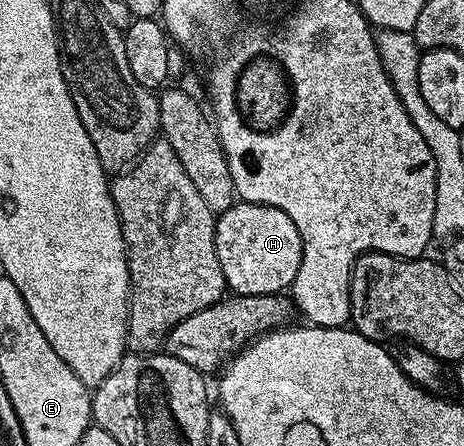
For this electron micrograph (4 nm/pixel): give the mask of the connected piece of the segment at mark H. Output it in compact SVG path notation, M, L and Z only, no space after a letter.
M236 201L229 209L218 212L215 220L215 252L217 261L221 261L221 273L225 273L228 292L237 295L278 295L290 288L301 269L303 242L289 213L281 213L281 209L255 202Z

